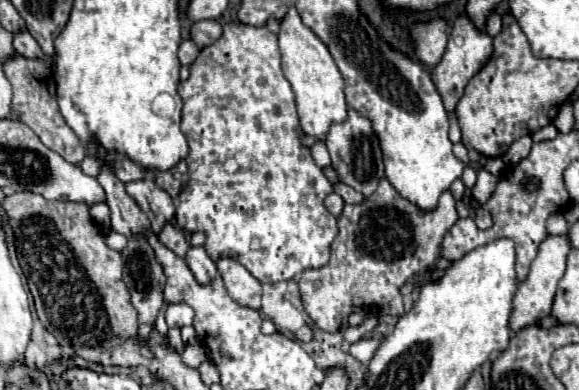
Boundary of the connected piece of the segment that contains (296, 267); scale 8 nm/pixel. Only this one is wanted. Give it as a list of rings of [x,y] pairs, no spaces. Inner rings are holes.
[[[228,22],[224,26],[222,36],[212,44],[200,50],[198,58],[194,60],[194,64],[190,66],[190,78],[178,84],[178,94],[184,102],[182,108],[182,132],[188,138],[188,146],[190,152],[186,156],[186,164],[188,164],[188,184],[180,190],[178,196],[178,206],[176,206],[176,224],[188,232],[204,232],[206,234],[206,252],[212,260],[218,260],[222,256],[230,256],[234,260],[238,260],[256,280],[260,280],[262,284],[274,284],[280,280],[290,280],[294,276],[298,276],[304,268],[320,268],[328,262],[330,258],[330,244],[332,240],[338,236],[338,224],[336,224],[336,216],[328,212],[328,208],[324,206],[324,198],[334,192],[332,184],[328,182],[328,178],[324,176],[324,172],[316,166],[310,148],[302,142],[302,128],[300,128],[300,120],[298,120],[298,112],[296,112],[296,100],[294,100],[294,92],[290,82],[286,80],[286,76],[282,74],[280,68],[280,52],[278,52],[278,36],[272,34],[266,26],[250,26],[250,24],[242,24],[242,22]],[[234,158],[238,162],[238,172],[228,176],[224,172],[224,160]]]

